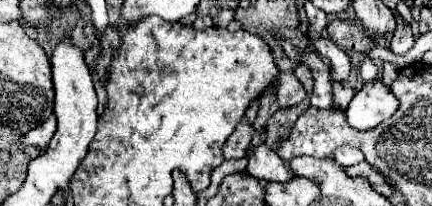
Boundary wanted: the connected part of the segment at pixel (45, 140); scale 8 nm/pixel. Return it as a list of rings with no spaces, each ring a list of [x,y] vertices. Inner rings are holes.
[[[50,115],[42,125],[34,127],[34,129],[28,131],[26,135],[22,135],[20,141],[22,141],[24,145],[34,145],[34,147],[42,147],[42,149],[44,149],[44,147],[50,143],[54,131],[56,131],[56,117]]]

